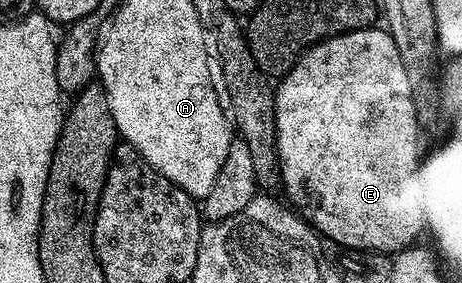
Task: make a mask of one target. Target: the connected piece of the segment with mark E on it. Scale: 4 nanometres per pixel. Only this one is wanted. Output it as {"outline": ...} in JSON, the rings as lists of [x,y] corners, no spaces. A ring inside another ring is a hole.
{"outline":[[[366,28],[348,30],[342,34],[332,34],[320,42],[313,43],[294,62],[289,73],[280,79],[275,86],[273,96],[273,132],[277,145],[277,165],[279,182],[285,185],[284,197],[288,205],[300,214],[318,235],[328,241],[337,242],[341,246],[349,246],[353,250],[375,250],[379,254],[392,256],[399,250],[407,250],[418,241],[417,233],[423,230],[423,215],[419,197],[419,165],[417,166],[417,120],[415,104],[409,91],[406,71],[395,48],[395,40],[391,40],[388,30],[384,28]]]}

